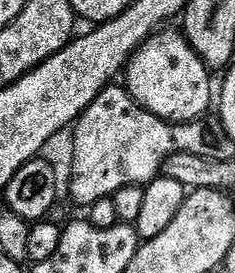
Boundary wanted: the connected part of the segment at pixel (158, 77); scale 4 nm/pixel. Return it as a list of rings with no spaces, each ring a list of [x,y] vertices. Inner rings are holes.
[[[163,34],[149,38],[132,55],[126,67],[126,89],[141,108],[164,122],[203,119],[204,113],[211,111],[210,84],[214,80],[213,75],[183,37]]]

